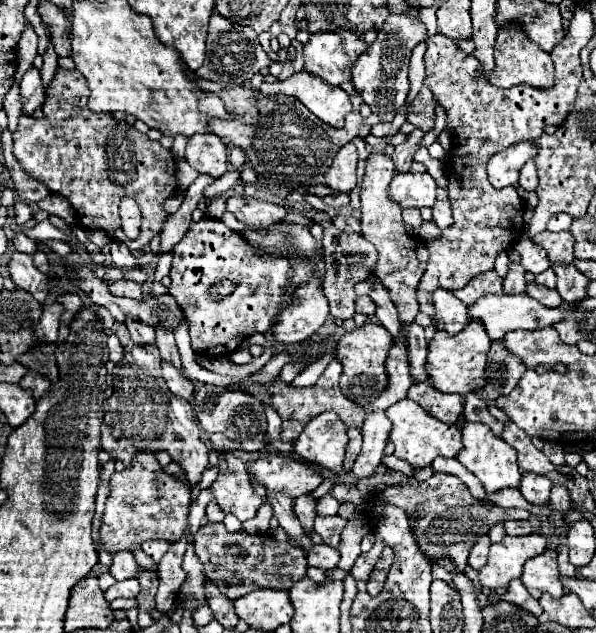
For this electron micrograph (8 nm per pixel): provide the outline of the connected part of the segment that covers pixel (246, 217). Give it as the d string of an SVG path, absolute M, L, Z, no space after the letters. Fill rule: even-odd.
M232 195L226 199L226 211L230 211L238 221L252 227L260 227L262 223L268 227L270 223L278 223L288 215L288 209L282 205L240 195Z

